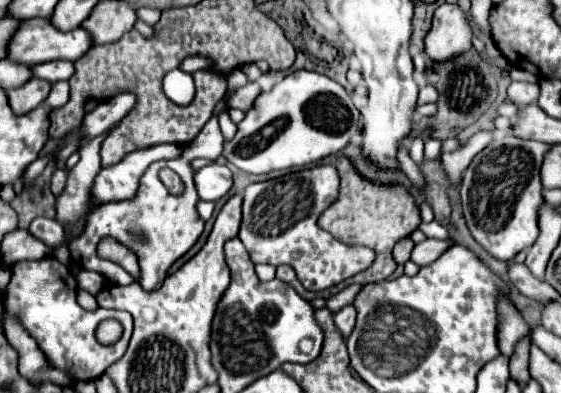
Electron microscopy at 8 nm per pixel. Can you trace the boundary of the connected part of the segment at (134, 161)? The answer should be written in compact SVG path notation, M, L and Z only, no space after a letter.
M159 144L155 148L125 156L119 164L115 164L115 168L103 168L93 184L91 208L107 202L131 200L137 192L139 178L149 168L149 164L157 160L173 160L181 154L181 150L183 146L179 144Z

